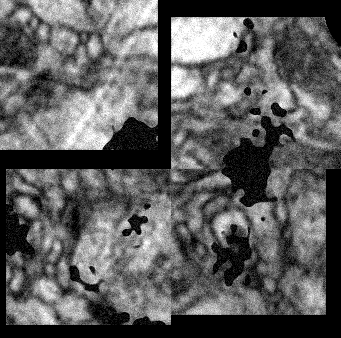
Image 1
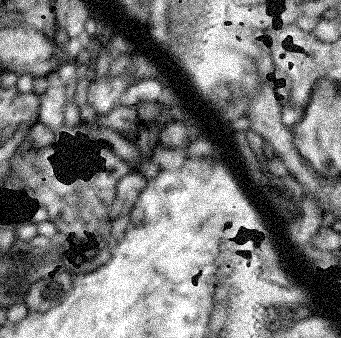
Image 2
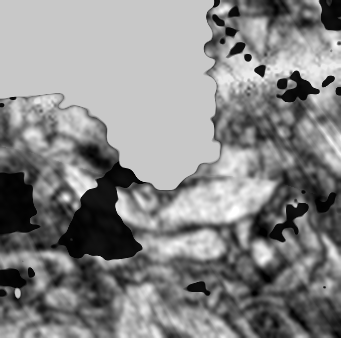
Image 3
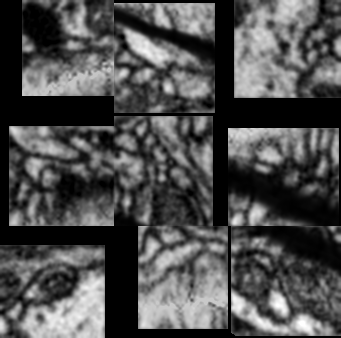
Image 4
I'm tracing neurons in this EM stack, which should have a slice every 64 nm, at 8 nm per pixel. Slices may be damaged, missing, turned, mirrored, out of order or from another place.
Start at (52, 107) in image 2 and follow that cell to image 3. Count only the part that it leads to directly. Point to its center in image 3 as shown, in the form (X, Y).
(35, 135)

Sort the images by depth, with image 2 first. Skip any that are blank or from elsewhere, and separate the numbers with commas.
2, 4, 1, 3

